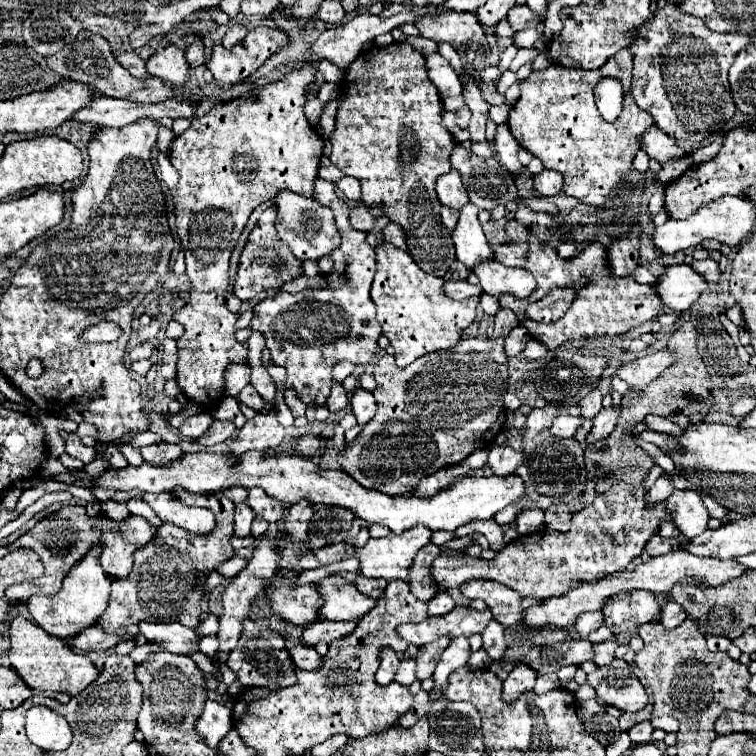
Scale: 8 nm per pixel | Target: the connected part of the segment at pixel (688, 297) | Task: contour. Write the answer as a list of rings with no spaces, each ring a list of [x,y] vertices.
[[[671,265],[657,279],[657,291],[661,301],[673,311],[687,311],[709,287],[705,277],[693,271],[691,265]]]

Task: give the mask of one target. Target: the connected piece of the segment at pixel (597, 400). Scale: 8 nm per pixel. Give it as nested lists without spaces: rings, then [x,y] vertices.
[[[595,385],[593,389],[591,389],[591,393],[587,395],[587,397],[583,397],[581,399],[581,415],[583,417],[587,417],[587,419],[593,419],[599,411],[601,411],[601,389],[599,389],[599,385]]]

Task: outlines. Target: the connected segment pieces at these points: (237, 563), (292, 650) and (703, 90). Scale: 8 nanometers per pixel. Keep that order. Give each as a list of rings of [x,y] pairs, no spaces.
[[[235,555],[233,559],[229,559],[229,561],[225,561],[225,563],[221,563],[219,565],[219,573],[223,573],[223,577],[233,577],[233,575],[237,575],[243,567],[247,565],[247,559],[245,557],[239,557],[239,555]]]
[[[285,637],[285,643],[287,643],[287,651],[293,659],[293,663],[297,663],[297,667],[301,669],[315,669],[321,665],[321,655],[315,651],[315,647],[309,647],[309,645],[303,645],[301,641],[293,641],[289,637]]]
[[[667,3],[663,9],[657,9],[653,19],[649,19],[647,23],[643,23],[643,27],[637,29],[635,43],[629,49],[635,61],[631,85],[631,95],[635,103],[641,109],[649,111],[655,119],[655,125],[673,139],[705,145],[735,115],[735,103],[731,97],[727,71],[733,65],[737,53],[749,43],[749,39],[751,37],[747,35],[723,35],[723,33],[719,35],[711,31],[699,17],[683,15],[677,9],[677,5]]]

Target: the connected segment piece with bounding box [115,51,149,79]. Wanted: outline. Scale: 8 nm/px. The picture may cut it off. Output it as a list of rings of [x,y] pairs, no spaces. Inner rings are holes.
[[[123,51],[123,53],[115,53],[115,59],[131,71],[131,75],[135,75],[137,79],[149,79],[149,71],[145,69],[145,61],[135,53],[135,51]]]

